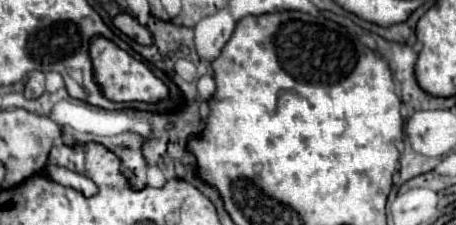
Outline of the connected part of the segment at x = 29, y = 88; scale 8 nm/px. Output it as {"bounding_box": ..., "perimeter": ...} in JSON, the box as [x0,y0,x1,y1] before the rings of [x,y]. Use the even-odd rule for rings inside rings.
{"bounding_box":[24,72,44,98],"perimeter":[[[34,72],[28,78],[24,94],[26,94],[26,98],[38,98],[42,92],[44,92],[44,74],[42,72]]]}

